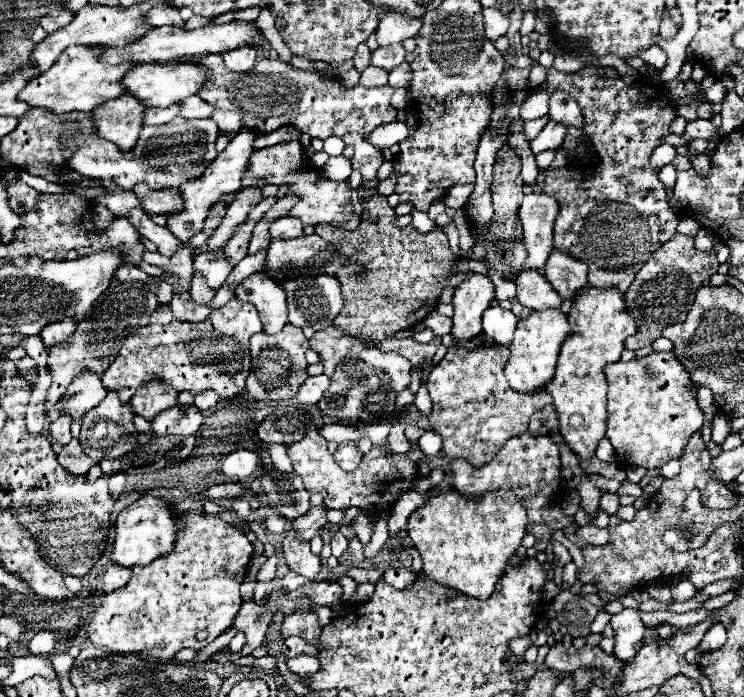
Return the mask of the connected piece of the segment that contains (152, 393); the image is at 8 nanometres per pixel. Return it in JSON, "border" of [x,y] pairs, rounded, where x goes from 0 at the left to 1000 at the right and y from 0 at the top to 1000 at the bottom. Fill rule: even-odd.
{"border":[[[204,544],[204,547],[194,547],[185,555],[175,578],[183,595],[191,595],[194,601],[204,604],[215,590],[234,584],[237,572],[239,572],[239,561],[226,555],[226,549],[220,547]]]}

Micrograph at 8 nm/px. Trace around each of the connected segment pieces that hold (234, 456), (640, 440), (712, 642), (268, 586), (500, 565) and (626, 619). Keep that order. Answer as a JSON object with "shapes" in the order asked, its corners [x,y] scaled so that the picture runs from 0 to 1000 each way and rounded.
{"shapes":[[[[317,644],[301,656],[298,679],[309,687],[325,687],[325,684],[333,684],[336,679],[341,679],[347,667],[349,667],[349,659],[344,656],[341,647]]],[[[874,506],[844,521],[820,521],[812,535],[817,544],[815,627],[825,638],[831,661],[836,667],[890,670],[898,659],[914,656],[927,624],[944,613],[946,595],[925,561],[927,538],[906,506]]],[[[960,894],[944,914],[938,931],[941,934],[960,934],[960,931],[968,931],[970,925],[976,923],[976,902],[970,894]]],[[[344,834],[344,845],[341,845],[341,865],[352,868],[352,859],[360,857],[366,848],[371,845],[371,839],[366,834]]],[[[602,704],[581,713],[551,739],[548,768],[567,799],[567,819],[578,831],[624,854],[656,859],[683,813],[683,805],[702,785],[707,768],[707,730],[685,704],[653,707],[642,719]]],[[[836,874],[833,879],[823,882],[823,900],[828,905],[828,928],[825,943],[833,948],[844,948],[852,943],[858,928],[863,925],[866,914],[866,894],[858,885],[855,874]]]]}

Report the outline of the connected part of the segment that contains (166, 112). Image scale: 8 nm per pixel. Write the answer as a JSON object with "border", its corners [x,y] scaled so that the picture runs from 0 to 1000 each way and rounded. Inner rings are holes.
{"border":[[[234,148],[228,154],[220,154],[220,156],[199,156],[196,159],[196,168],[194,168],[194,176],[196,179],[215,179],[215,176],[226,176],[231,174],[234,168],[242,165],[242,151]]]}

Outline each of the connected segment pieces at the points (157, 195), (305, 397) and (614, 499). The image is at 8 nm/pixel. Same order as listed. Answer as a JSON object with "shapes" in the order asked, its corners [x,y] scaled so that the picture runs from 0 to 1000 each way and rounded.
{"shapes":[[[[218,271],[218,274],[199,274],[188,286],[191,300],[199,308],[228,308],[245,303],[245,280],[237,271]]],[[[427,538],[427,541],[414,541],[411,549],[406,549],[398,572],[406,581],[422,581],[430,575],[430,570],[435,567],[435,561],[444,555],[444,544],[438,538]]],[[[809,707],[806,713],[806,730],[817,739],[828,739],[831,730],[833,730],[833,719],[831,719],[831,710],[828,707]]]]}

